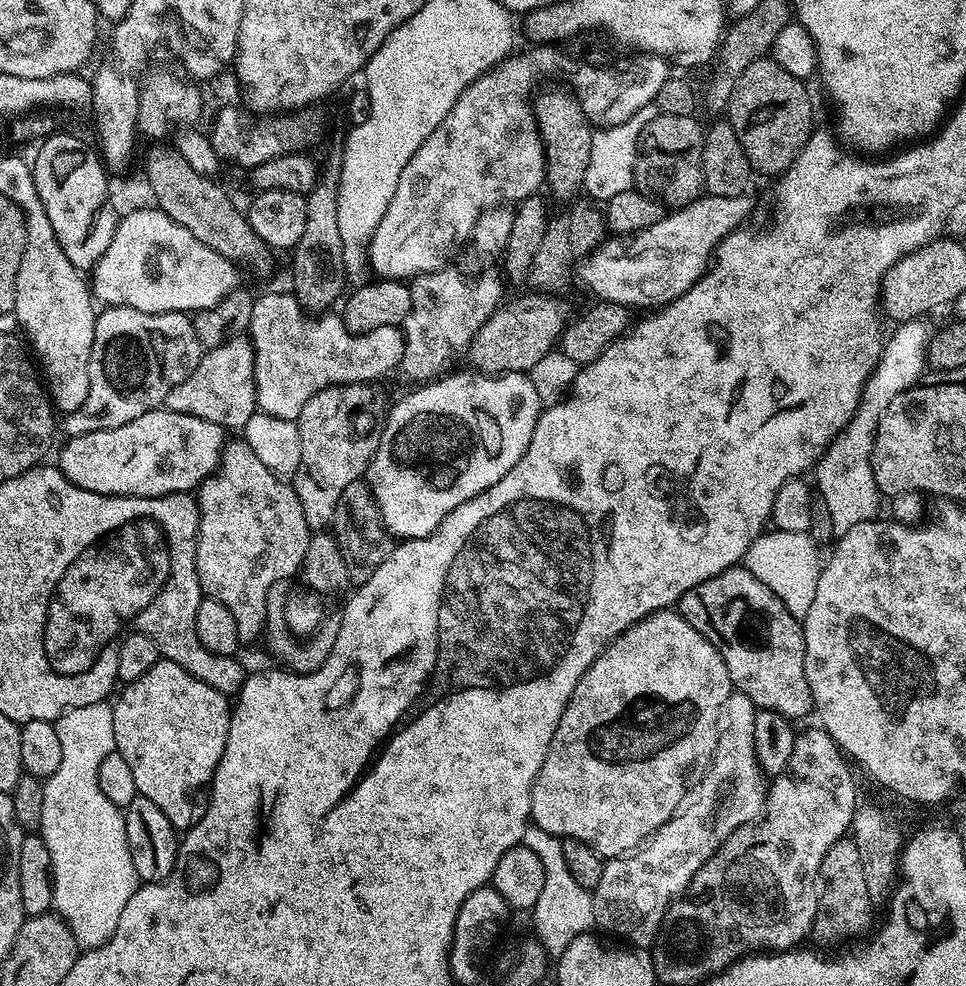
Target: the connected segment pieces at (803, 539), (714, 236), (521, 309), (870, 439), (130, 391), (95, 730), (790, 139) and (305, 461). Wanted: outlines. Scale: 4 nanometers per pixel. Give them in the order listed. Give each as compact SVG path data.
M765 530L746 550L742 564L750 570L750 574L754 574L754 578L758 578L758 582L762 582L762 586L766 586L780 599L782 606L786 606L786 610L790 610L790 614L796 620L803 621L804 615L810 610L810 602L814 602L814 590L818 590L822 556L820 560L816 549L818 549L818 544L811 539L808 532Z
M701 194L682 208L669 211L660 221L655 222L648 229L642 229L631 237L620 256L619 239L608 238L600 247L595 248L582 261L584 268L584 284L596 295L595 299L610 304L623 304L629 310L648 308L644 310L659 310L665 304L676 300L683 292L688 292L694 282L700 279L708 270L716 247L745 223L744 220L751 210L752 204L747 195L738 196L709 196Z
M533 291L533 296L522 296L496 309L492 317L481 326L478 334L466 349L466 357L473 369L489 374L502 372L531 373L532 367L546 353L557 347L560 335L569 323L568 304L543 291Z
M917 318L905 320L895 325L896 333L893 336L891 333L887 337L884 351L880 353L880 361L877 362L875 370L872 371L872 377L864 384L858 410L850 418L846 427L835 436L830 447L824 451L824 457L814 466L817 488L815 491L829 507L833 530L836 534L850 530L850 526L858 526L858 522L877 519L879 512L876 511L880 508L882 493L880 487L874 482L874 474L872 473L872 447L876 437L876 427L881 414L886 410L886 406L890 406L894 397L913 387L923 377L920 375L926 372L926 345L930 339L930 332L929 329L924 329L924 322L923 319Z
M105 307L96 317L94 326L94 342L90 350L90 390L86 394L86 402L78 410L69 412L72 420L64 416L62 428L72 428L72 436L81 436L90 434L94 430L114 430L114 426L126 426L126 422L134 422L134 418L142 418L142 414L151 412L154 408L159 408L167 401L170 390L178 386L198 366L202 355L202 347L195 334L193 317L186 312L166 312L166 313L143 313L142 310L136 310L128 307Z
M112 704L78 706L63 712L54 722L58 730L58 742L62 744L62 762L58 770L43 781L42 818L39 835L49 850L52 881L52 908L56 915L68 924L80 950L102 946L114 934L122 909L141 883L134 870L134 858L130 858L130 846L126 842L126 822L121 805L110 802L98 786L98 770L102 758L116 751L114 742L114 714Z
M771 58L750 62L750 66L742 70L738 82L734 82L726 119L734 134L738 134L738 142L742 142L742 150L746 150L753 173L779 177L808 143L814 125L812 100L806 85L803 79L790 74Z
M368 382L335 384L314 394L302 406L298 421L301 464L294 475L294 487L309 529L324 530L331 525L342 490L367 473L368 464L378 450L386 412L383 407L380 409L372 388L375 387Z

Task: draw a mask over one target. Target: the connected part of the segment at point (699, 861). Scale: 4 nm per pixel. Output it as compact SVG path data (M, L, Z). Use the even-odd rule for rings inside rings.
M733 691L722 702L722 710L718 714L716 727L716 752L708 771L700 779L694 795L658 829L643 846L635 849L623 858L612 858L605 863L602 878L598 878L598 886L591 889L596 915L595 927L605 928L607 935L619 938L637 948L651 949L656 935L661 935L664 926L664 916L673 901L681 899L687 893L687 888L693 887L694 874L715 852L728 841L739 828L755 824L764 810L766 799L766 780L756 751L754 750L754 718L757 714L754 701L745 692Z

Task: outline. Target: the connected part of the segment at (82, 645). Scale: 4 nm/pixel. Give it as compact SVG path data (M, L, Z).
M142 516L142 524L130 530L96 533L96 542L88 542L66 566L62 582L58 578L54 584L54 604L46 630L46 646L54 666L70 674L101 669L106 646L118 646L122 633L133 623L132 612L152 600L164 572L168 572L168 556L160 544L160 528L152 520Z

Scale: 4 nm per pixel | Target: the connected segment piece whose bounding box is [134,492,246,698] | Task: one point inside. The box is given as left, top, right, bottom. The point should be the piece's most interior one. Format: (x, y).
(171, 624)

